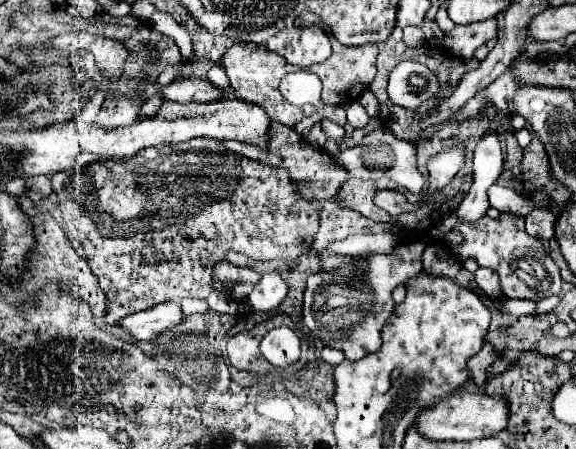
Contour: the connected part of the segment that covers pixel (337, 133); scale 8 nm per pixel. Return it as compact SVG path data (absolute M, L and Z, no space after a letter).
M323 120L323 130L329 138L335 138L335 140L343 140L343 136L345 136L343 126L337 126L335 122L329 122L329 120Z

